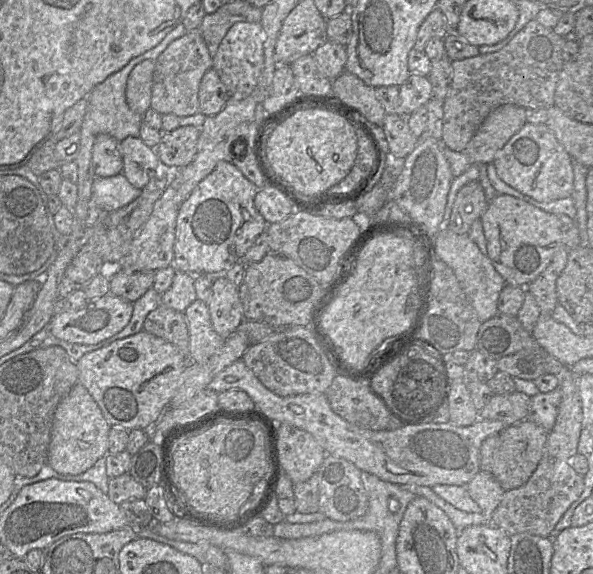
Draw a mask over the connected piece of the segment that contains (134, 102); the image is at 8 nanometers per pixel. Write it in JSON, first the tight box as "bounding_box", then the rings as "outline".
{"bounding_box":[125,59,155,115],"outline":[[[145,59],[129,73],[125,97],[129,108],[135,113],[143,115],[150,108],[154,68],[155,61]]]}

